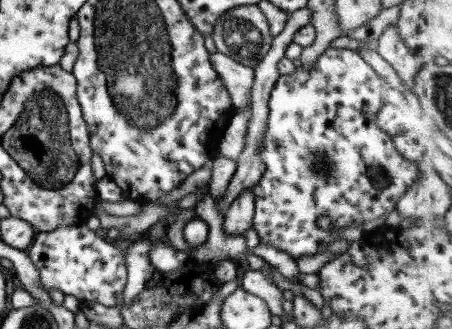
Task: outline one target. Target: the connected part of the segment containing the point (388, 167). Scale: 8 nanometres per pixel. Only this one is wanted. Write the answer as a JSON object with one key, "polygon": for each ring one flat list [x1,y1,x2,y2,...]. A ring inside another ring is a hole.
{"polygon":[[326,48,307,70,302,70,300,67,288,75,279,76,276,83,271,87,267,104,267,118,262,136,262,147,260,147,260,160,264,162,264,171,260,175,260,179,251,187,253,195,253,218,251,227,258,236,259,242,262,244,270,244,276,250,286,252,290,258,295,261,302,256,312,256,324,252,324,248,334,242,339,235,340,230,346,228,360,228,364,222,376,220,380,216,386,216,388,212,394,210,396,202,400,199,404,192,409,190,410,184,416,182,420,178,421,167,418,162,405,159,395,149,395,146,390,136,387,136,382,130,375,126,375,115,382,105,380,100,380,89,384,85,383,80,378,77,375,72,360,58,358,52,348,50,346,48,337,50,336,48],[319,216,328,216,331,220,334,229,330,231,322,230,315,224,315,219]]}

